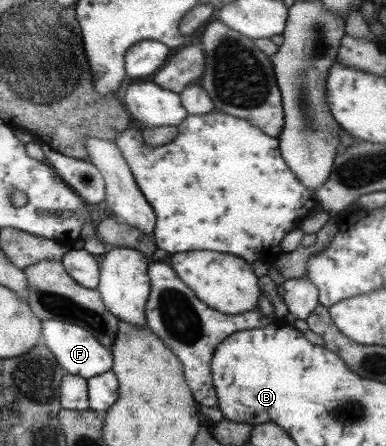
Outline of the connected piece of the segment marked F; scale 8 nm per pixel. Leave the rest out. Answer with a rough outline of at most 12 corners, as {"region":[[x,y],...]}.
{"region":[[42,320],[41,339],[68,375],[112,369],[112,353],[78,325]]}

